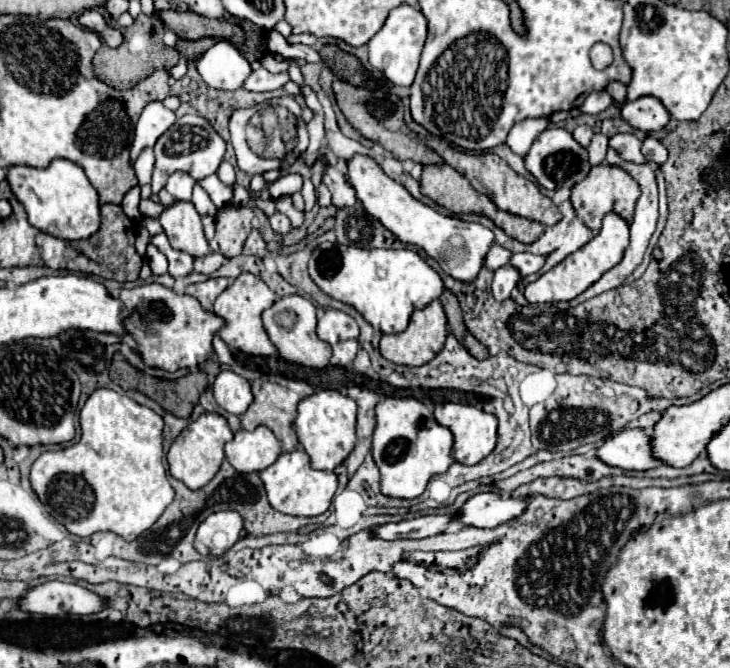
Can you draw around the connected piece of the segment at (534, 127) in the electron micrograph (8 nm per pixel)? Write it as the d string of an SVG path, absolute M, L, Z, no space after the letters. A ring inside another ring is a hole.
M540 117L540 119L524 119L520 123L516 123L512 127L512 131L508 133L506 145L520 157L524 157L530 151L530 145L534 143L534 139L548 127L548 119Z

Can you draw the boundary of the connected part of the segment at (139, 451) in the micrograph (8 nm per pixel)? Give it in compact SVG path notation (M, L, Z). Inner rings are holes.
M96 389L80 409L80 441L60 451L42 453L30 471L30 483L46 511L64 525L72 535L90 537L96 531L112 531L126 541L134 541L150 529L174 499L162 463L162 429L164 421L150 407L138 405L126 395L112 389Z

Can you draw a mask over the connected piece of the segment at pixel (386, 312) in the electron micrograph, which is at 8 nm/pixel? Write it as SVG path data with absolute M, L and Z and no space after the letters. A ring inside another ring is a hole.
M320 243L308 261L312 281L330 297L352 305L382 333L400 333L408 327L414 309L422 309L444 291L440 275L412 249L377 249L358 245Z

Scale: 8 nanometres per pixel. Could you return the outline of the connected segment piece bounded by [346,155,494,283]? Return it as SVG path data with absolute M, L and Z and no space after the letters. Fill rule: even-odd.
M354 155L346 163L346 175L350 185L356 189L358 199L362 201L366 213L370 213L374 219L378 219L388 231L392 231L402 243L412 243L424 249L432 259L436 259L444 273L450 277L472 283L480 269L484 267L484 259L488 249L494 245L494 233L480 225L480 223L468 223L458 217L448 217L432 207L416 201L400 183L392 181L372 157L366 155Z

